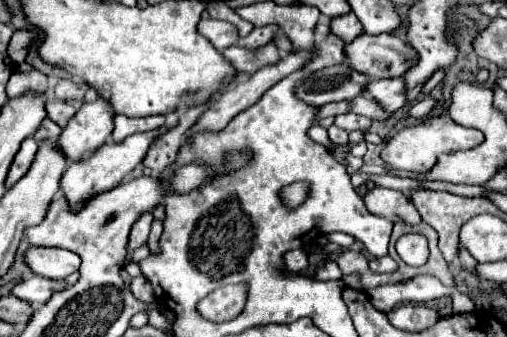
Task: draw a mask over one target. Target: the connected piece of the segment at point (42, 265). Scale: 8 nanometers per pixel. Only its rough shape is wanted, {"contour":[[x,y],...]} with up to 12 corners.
{"contour":[[30,246],[24,262],[34,274],[64,280],[80,256],[62,248]]}

